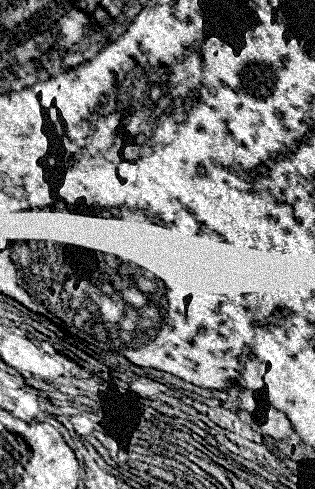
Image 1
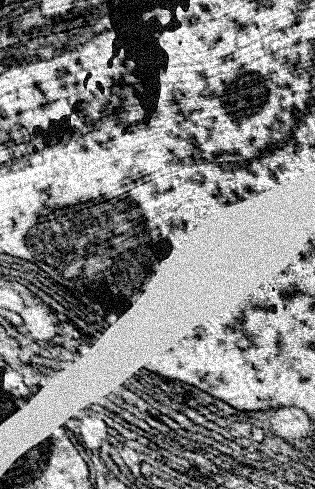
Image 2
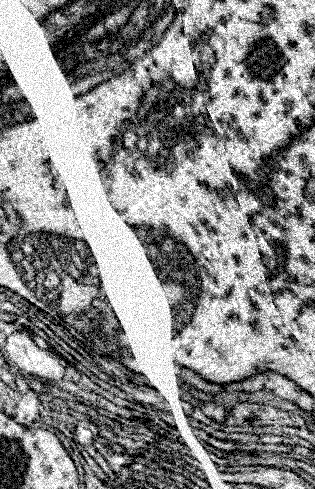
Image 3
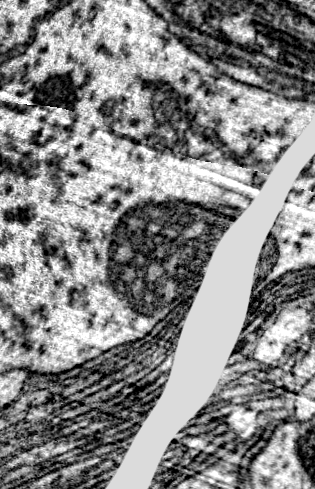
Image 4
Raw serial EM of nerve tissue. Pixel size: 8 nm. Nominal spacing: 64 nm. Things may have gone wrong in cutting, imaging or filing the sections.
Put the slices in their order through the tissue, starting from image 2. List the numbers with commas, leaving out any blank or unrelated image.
2, 4, 1, 3

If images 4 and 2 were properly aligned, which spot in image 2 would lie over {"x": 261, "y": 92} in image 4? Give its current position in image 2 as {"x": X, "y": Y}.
{"x": 33, "y": 66}

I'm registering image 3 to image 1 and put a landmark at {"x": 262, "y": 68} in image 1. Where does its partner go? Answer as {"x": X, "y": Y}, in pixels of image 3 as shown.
{"x": 270, "y": 52}

